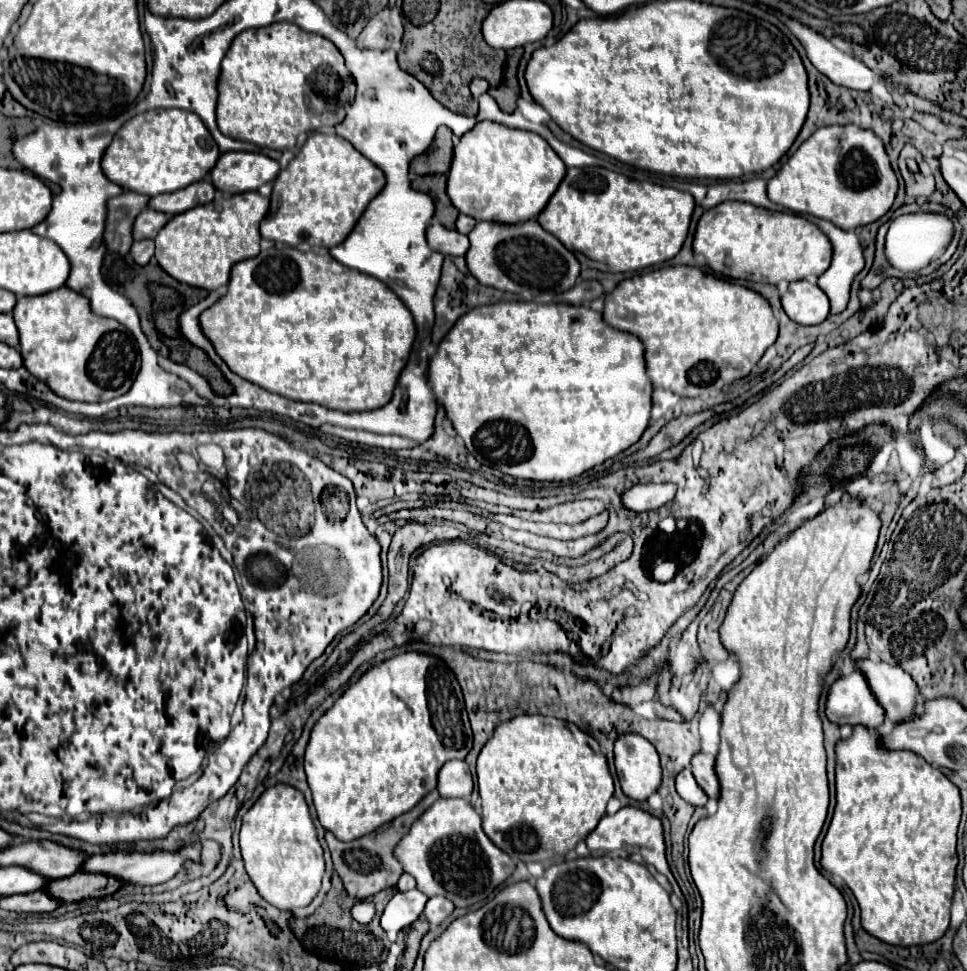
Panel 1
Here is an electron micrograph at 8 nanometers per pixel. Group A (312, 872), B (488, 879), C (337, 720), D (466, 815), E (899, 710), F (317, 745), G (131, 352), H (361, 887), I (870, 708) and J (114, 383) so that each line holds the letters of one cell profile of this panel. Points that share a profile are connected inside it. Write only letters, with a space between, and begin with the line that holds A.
A
B D
C F
E
G J
H
I

